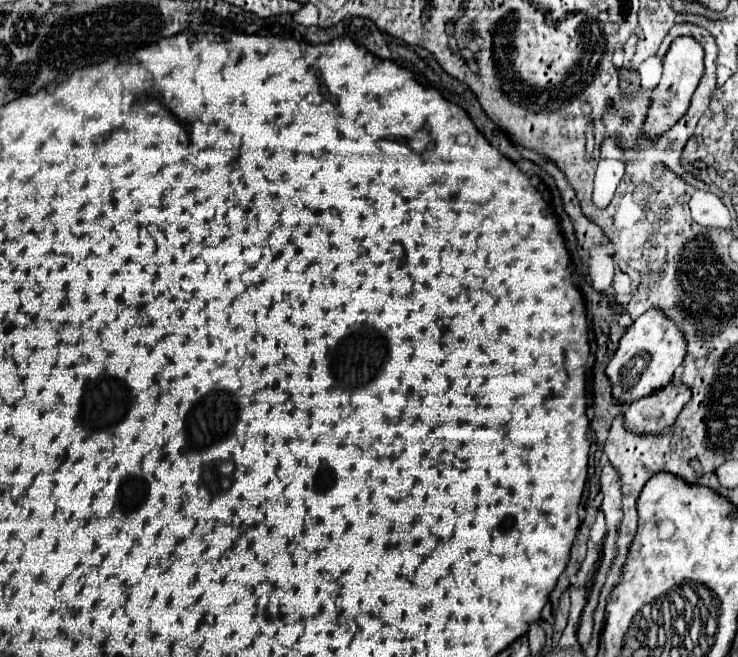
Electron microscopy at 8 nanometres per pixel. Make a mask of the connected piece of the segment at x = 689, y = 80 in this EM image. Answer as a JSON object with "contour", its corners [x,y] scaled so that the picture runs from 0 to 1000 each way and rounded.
{"contour":[[[928,53],[928,56],[917,56],[909,65],[909,72],[901,84],[901,96],[898,96],[898,117],[882,145],[882,163],[879,163],[877,184],[874,184],[877,209],[885,212],[885,209],[901,202],[909,190],[915,190],[928,175],[936,145],[944,135],[950,114],[953,114],[953,90],[955,90],[955,78],[944,59]]]}

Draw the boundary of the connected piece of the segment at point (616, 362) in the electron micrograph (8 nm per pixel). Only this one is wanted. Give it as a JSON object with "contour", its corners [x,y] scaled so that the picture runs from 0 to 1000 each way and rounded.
{"contour":[[[896,470],[874,473],[841,513],[839,531],[822,556],[822,574],[831,583],[831,604],[852,616],[874,601],[882,601],[888,592],[901,589],[909,580],[915,562],[925,553],[928,537],[931,516],[915,489],[909,489],[909,482],[904,482]]]}

